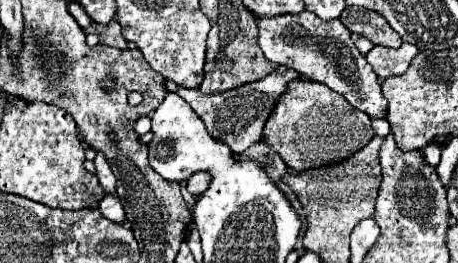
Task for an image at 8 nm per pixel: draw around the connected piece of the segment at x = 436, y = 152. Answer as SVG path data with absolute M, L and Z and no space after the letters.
M429 144L427 148L421 150L421 154L423 154L423 160L425 160L429 166L437 166L437 164L439 164L439 156L441 156L441 146Z

